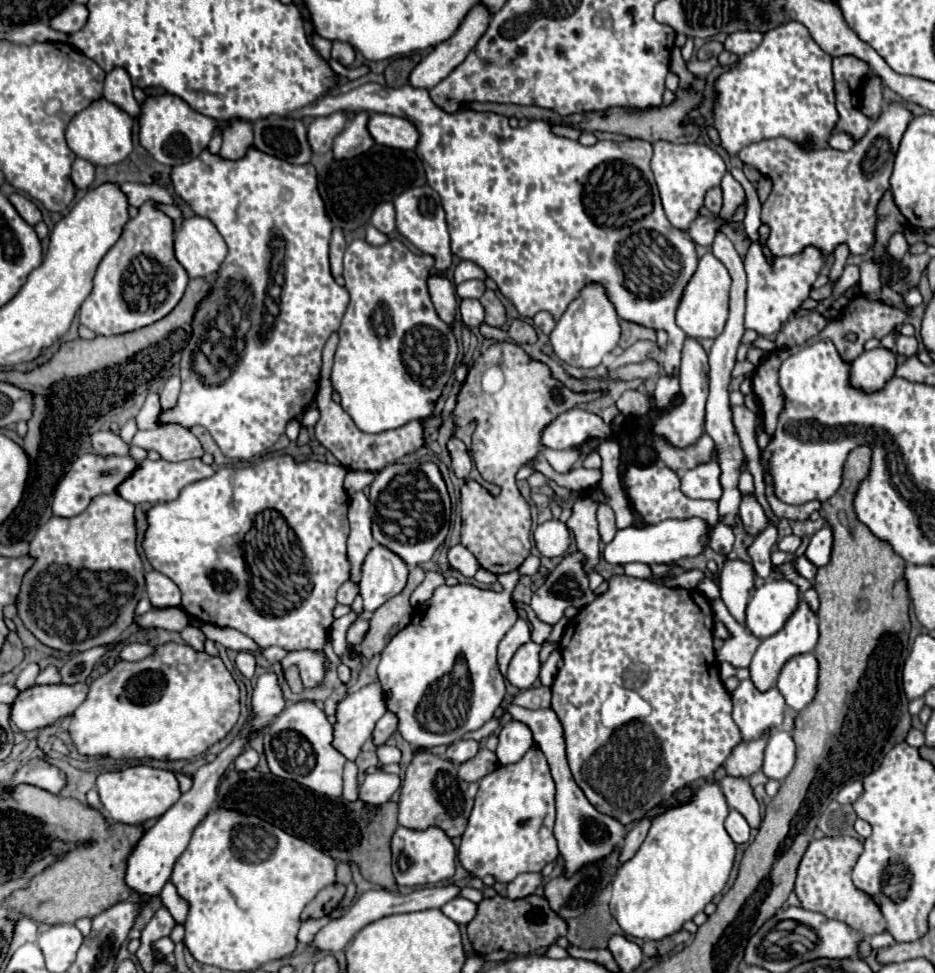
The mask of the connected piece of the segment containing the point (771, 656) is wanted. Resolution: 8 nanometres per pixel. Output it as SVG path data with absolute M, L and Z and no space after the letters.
M805 602L799 604L797 612L789 618L789 624L785 624L785 628L781 632L777 632L775 636L769 636L765 640L761 640L761 644L757 646L755 654L753 654L753 660L751 660L751 682L755 684L755 688L759 692L767 692L771 690L775 684L777 684L777 678L779 678L779 672L781 668L785 666L787 660L791 660L793 656L799 656L799 654L807 654L807 652L813 652L815 644L817 644L817 638L819 638L819 630L817 630L817 616L807 608Z

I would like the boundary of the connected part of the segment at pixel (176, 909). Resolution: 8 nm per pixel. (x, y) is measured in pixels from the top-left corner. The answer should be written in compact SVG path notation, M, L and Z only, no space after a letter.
M167 882L161 890L161 898L163 898L163 906L171 912L171 916L175 918L177 924L183 924L186 920L189 910L189 904L177 894L175 886L171 882Z

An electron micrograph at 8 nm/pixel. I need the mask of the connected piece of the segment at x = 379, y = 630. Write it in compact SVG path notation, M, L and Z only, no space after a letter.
M413 568L409 570L409 580L407 580L407 586L397 594L393 596L391 600L387 600L381 608L377 608L373 612L373 618L371 618L371 628L365 636L365 640L361 642L359 650L365 658L371 658L375 654L379 654L387 640L391 638L393 634L393 628L401 622L399 618L411 618L411 606L409 606L409 596L411 592L423 582L425 578L425 572L423 568Z

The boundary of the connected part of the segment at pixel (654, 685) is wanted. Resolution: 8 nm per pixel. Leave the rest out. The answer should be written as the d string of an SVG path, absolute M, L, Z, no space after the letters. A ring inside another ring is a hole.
M613 576L609 580L609 590L605 594L601 594L597 600L593 600L589 606L581 608L579 614L567 624L563 638L559 642L561 654L563 654L563 668L557 672L555 682L553 682L553 700L551 700L551 708L557 714L561 726L563 726L563 738L565 738L565 754L567 754L567 762L571 768L571 774L575 778L575 782L579 784L579 788L585 792L587 800L595 806L595 810L599 810L601 814L607 814L615 820L619 820L621 824L631 824L641 820L641 816L645 816L645 812L649 812L651 808L655 808L657 804L661 804L663 800L667 802L673 794L677 794L681 788L695 784L699 780L703 780L705 776L713 774L725 760L727 756L733 752L733 748L741 742L741 734L737 724L733 722L731 710L731 694L725 692L725 686L719 678L719 666L715 664L715 650L713 650L713 610L709 600L697 592L697 590L683 590L683 588L665 588L659 586L651 580L641 580L641 578L631 578L631 576ZM619 684L619 686L633 686L633 690L629 692L637 692L641 698L625 698L627 694L609 694L611 686ZM649 702L649 710L645 710Z

